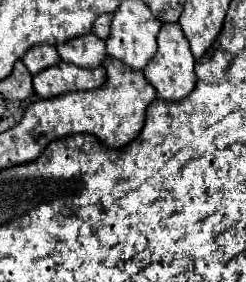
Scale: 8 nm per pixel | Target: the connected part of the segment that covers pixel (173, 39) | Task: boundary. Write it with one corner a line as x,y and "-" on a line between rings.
162,25
158,33
158,53
152,57
152,61
144,69
144,77
148,83
154,85
158,99
162,101
180,101
192,93
196,87
196,75
194,75
194,63
196,59
190,53
190,45
180,29
180,25

